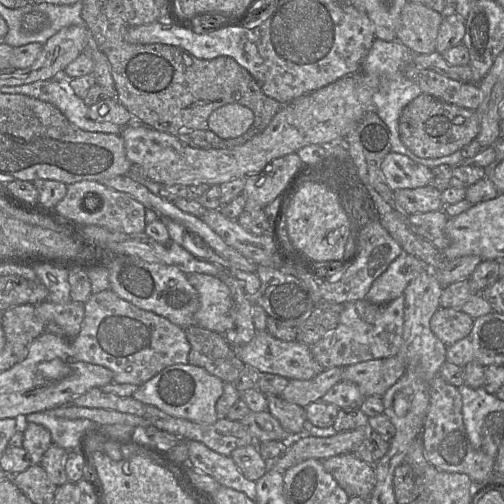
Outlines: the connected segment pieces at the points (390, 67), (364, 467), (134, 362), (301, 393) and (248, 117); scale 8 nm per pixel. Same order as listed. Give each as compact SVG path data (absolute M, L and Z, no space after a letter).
M378 38L374 39L371 48L362 63L362 71L367 74L375 74L379 77L379 86L373 95L375 112L387 125L390 131L391 152L406 155L416 163L425 165L431 169L441 164L448 164L452 167L457 166L458 162L463 159L461 151L459 150L451 155L443 156L441 158L420 158L410 151L403 144L400 138L399 119L402 110L408 103L410 103L414 98L422 93L420 87L406 78L402 72L402 69L405 65L413 64L414 54L414 51L398 40L384 41Z
M350 453L329 457L322 464L349 497L369 499L375 484L373 465Z
M111 289L91 294L85 303L85 314L79 334L70 339L71 356L79 361L104 366L112 371L113 382L140 386L164 368L174 364L187 364L190 344L184 329L168 319L142 310L120 298Z
M343 367L324 369L309 380L290 379L280 396L301 407L322 399L325 393L342 380Z
M237 103L221 106L208 117L209 129L220 138L227 139L241 136L253 123L253 111Z

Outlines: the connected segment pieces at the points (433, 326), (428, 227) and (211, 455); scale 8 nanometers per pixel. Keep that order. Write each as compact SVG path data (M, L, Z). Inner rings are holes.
M440 307L430 319L430 329L442 343L450 346L469 335L473 321L461 309Z
M444 210L408 215L414 230L439 250L447 245L445 227L449 217Z
M190 440L187 443L187 465L211 476L222 486L243 492L256 502L256 482L247 479L230 456L215 452L198 441Z

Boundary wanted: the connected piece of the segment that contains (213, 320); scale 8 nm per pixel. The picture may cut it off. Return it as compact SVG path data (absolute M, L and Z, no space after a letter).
M203 273L186 275L199 295L193 325L224 335L233 326L232 298L228 286L216 276Z

